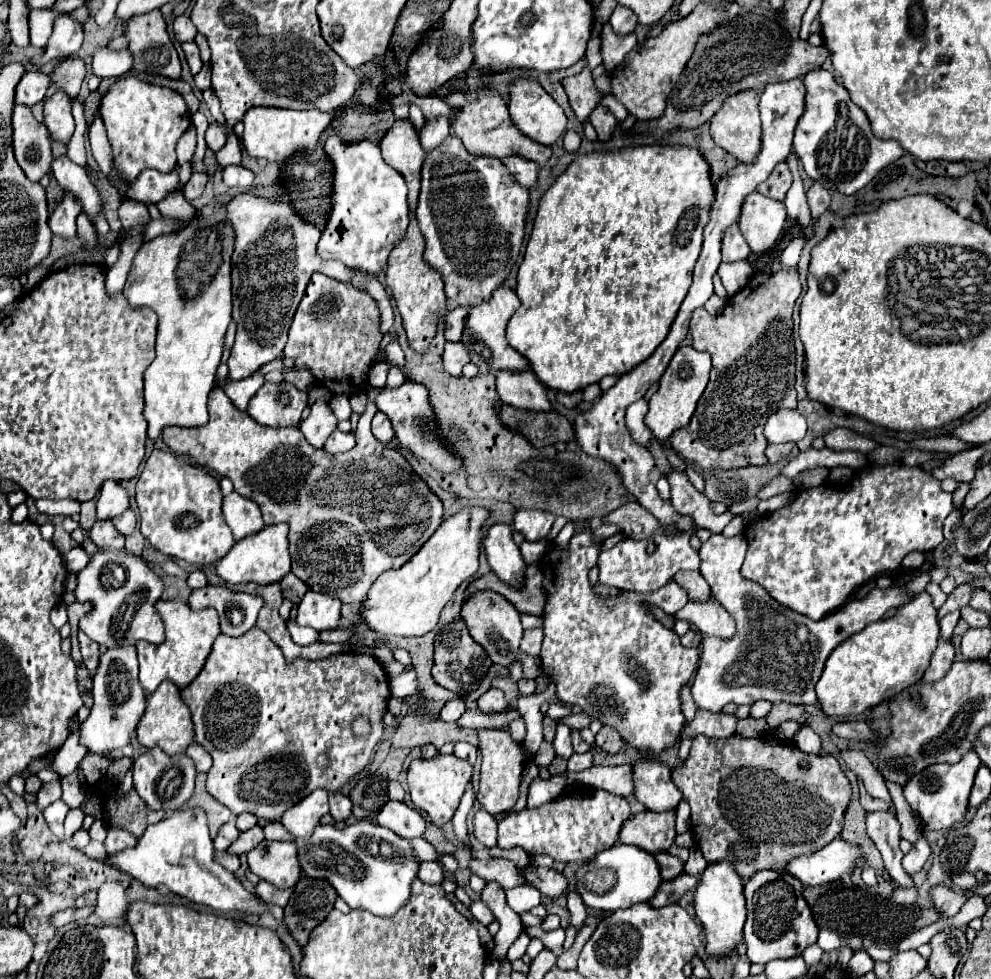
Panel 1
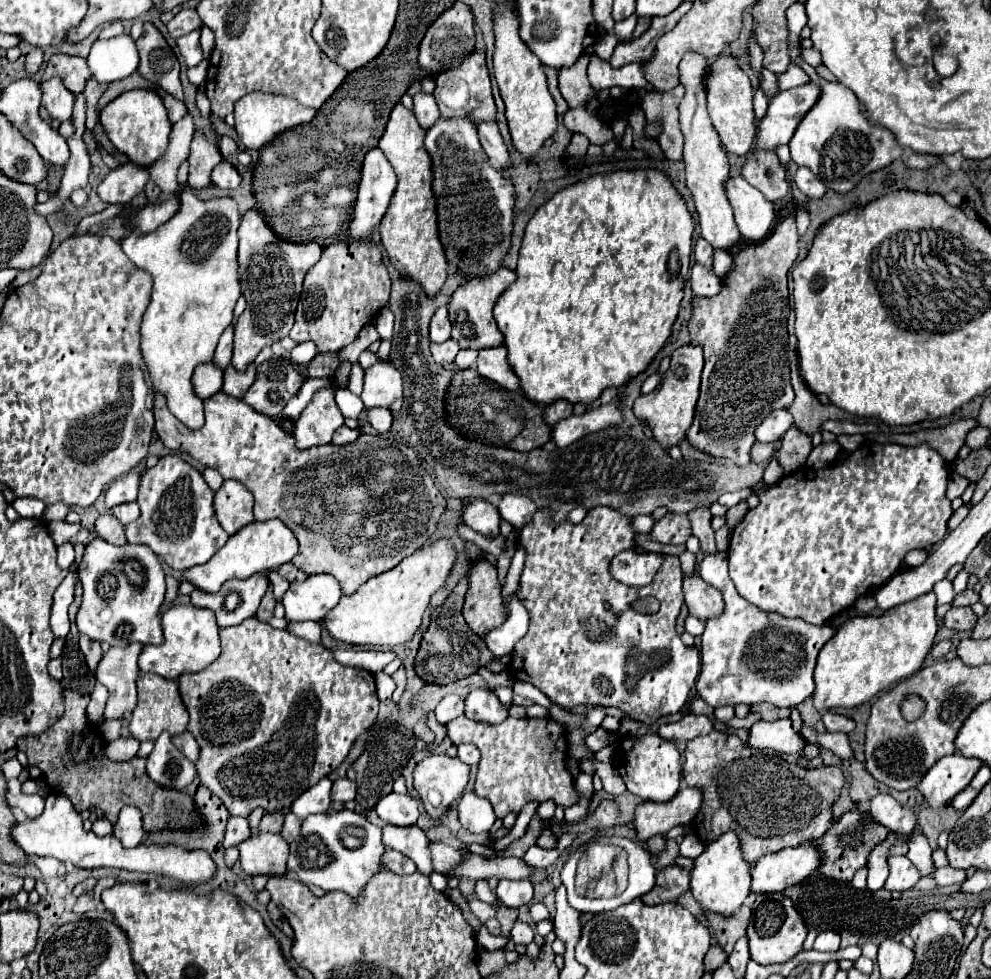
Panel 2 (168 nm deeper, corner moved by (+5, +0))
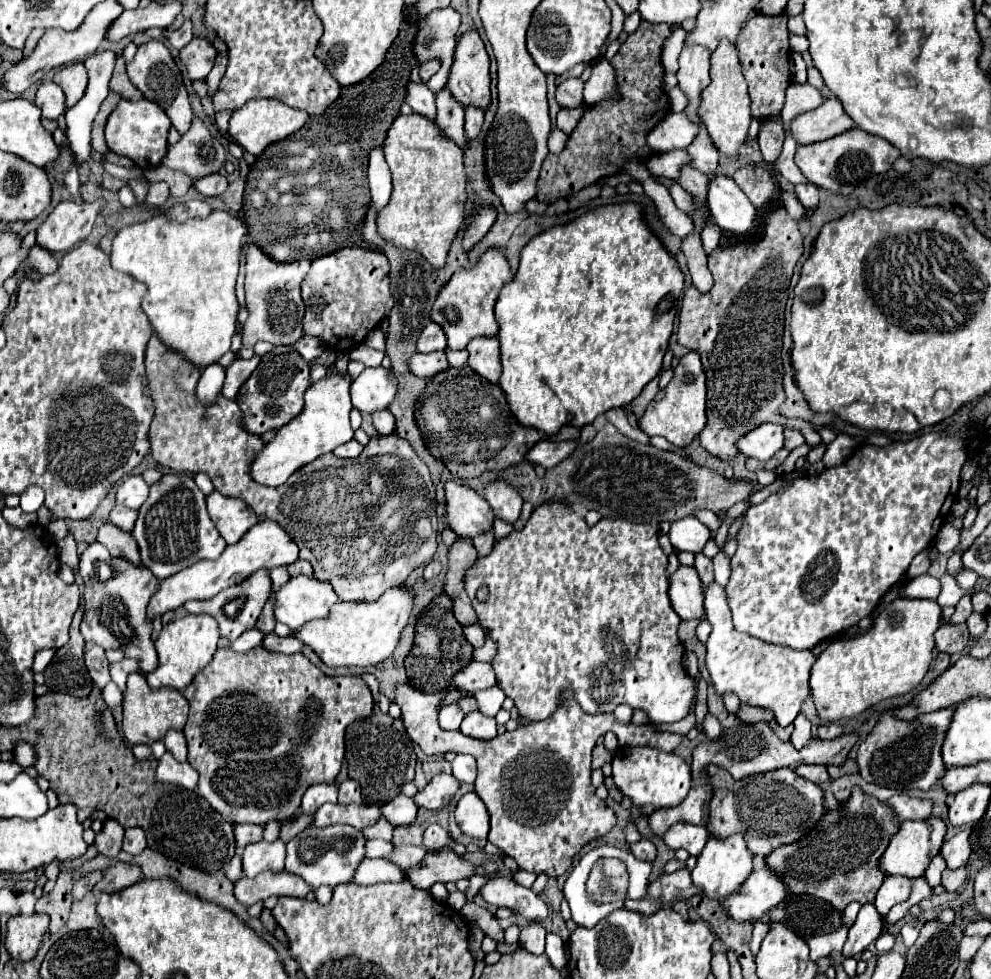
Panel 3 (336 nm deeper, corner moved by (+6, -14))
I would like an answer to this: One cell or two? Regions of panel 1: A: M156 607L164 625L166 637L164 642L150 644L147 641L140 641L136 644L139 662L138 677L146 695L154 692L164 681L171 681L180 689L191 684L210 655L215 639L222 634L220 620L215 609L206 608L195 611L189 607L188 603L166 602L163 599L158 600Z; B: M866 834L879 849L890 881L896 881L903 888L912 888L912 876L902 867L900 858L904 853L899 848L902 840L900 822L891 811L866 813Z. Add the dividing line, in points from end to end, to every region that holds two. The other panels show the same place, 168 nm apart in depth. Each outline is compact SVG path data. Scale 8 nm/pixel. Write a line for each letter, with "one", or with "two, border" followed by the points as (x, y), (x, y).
A: one
B: one

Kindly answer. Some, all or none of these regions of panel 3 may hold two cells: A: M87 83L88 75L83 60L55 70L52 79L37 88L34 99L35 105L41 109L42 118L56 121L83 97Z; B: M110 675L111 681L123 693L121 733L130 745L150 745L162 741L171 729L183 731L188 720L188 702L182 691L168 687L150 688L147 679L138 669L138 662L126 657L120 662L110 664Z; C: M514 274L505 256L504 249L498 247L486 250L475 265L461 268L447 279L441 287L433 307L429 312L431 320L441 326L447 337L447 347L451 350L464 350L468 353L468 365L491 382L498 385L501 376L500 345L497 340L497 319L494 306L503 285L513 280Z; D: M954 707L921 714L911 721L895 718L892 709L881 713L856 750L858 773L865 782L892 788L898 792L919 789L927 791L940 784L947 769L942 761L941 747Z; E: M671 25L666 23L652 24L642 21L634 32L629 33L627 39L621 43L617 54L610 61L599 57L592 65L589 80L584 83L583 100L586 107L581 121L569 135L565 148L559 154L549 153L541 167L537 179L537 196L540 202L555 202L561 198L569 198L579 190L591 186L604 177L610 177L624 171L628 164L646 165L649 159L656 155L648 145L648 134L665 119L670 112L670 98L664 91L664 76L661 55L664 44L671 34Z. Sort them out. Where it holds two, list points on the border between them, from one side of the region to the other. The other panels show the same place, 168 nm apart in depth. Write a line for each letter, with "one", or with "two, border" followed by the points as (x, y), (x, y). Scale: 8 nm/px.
A: two, border (52, 78), (64, 94), (66, 108)
B: two, border (138, 671), (132, 672), (127, 677), (123, 691)
C: two, border (496, 335), (476, 335), (466, 345), (466, 348)
D: one
E: two, border (610, 61), (614, 73), (615, 91), (619, 96), (617, 98), (600, 99), (586, 107)

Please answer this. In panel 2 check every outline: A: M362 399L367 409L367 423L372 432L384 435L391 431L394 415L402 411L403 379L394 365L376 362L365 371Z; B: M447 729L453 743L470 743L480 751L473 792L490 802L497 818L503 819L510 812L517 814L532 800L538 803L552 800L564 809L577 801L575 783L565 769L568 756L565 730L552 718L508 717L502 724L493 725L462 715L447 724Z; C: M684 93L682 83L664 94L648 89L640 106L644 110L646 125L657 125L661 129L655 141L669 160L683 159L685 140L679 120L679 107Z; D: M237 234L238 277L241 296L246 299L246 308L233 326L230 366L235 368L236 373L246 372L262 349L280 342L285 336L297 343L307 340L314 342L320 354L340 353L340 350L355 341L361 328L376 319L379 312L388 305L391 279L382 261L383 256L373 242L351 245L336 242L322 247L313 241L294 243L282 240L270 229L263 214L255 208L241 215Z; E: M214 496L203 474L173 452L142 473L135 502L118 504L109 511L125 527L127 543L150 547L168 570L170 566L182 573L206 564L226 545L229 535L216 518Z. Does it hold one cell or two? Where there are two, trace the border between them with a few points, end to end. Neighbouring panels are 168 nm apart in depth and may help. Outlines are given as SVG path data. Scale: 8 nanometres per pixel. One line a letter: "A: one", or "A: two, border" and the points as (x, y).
A: two, border (367, 409), (370, 407), (385, 407), (393, 415)
B: one
C: one
D: two, border (323, 247), (321, 255), (303, 277), (289, 335)
E: two, border (135, 501), (139, 514), (124, 526)

